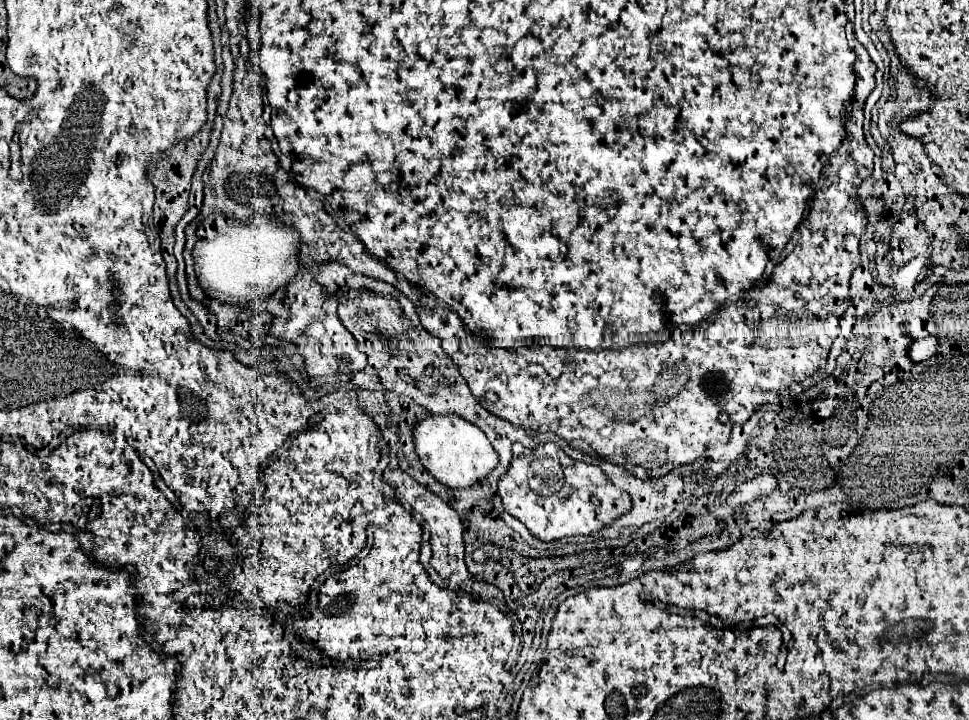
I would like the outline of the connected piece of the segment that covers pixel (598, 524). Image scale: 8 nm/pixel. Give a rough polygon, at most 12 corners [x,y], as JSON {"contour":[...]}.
{"contour":[[514,443],[506,512],[544,542],[632,510],[598,466]]}

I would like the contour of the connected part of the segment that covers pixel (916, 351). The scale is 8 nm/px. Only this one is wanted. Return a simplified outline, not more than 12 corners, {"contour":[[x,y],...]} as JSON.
{"contour":[[936,338],[916,340],[910,346],[910,358],[924,362],[936,354]]}

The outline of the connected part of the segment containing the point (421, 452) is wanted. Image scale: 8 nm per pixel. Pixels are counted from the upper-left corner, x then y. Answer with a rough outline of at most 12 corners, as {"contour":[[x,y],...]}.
{"contour":[[472,422],[414,424],[426,470],[448,488],[486,478],[498,454]]}

